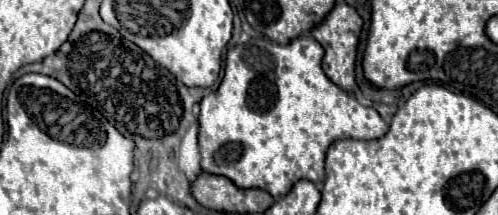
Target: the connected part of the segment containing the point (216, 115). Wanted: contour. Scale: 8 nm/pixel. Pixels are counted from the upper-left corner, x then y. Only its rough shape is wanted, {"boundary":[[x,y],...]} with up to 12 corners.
{"boundary":[[312,36],[252,38],[200,102],[202,170],[282,198],[388,124]]}

